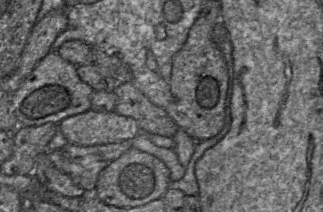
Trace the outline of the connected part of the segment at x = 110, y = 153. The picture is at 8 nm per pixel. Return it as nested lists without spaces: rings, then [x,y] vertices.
[[[131,140],[104,145],[65,145],[56,151],[47,151],[52,164],[84,191],[94,191],[101,171],[132,147]]]

